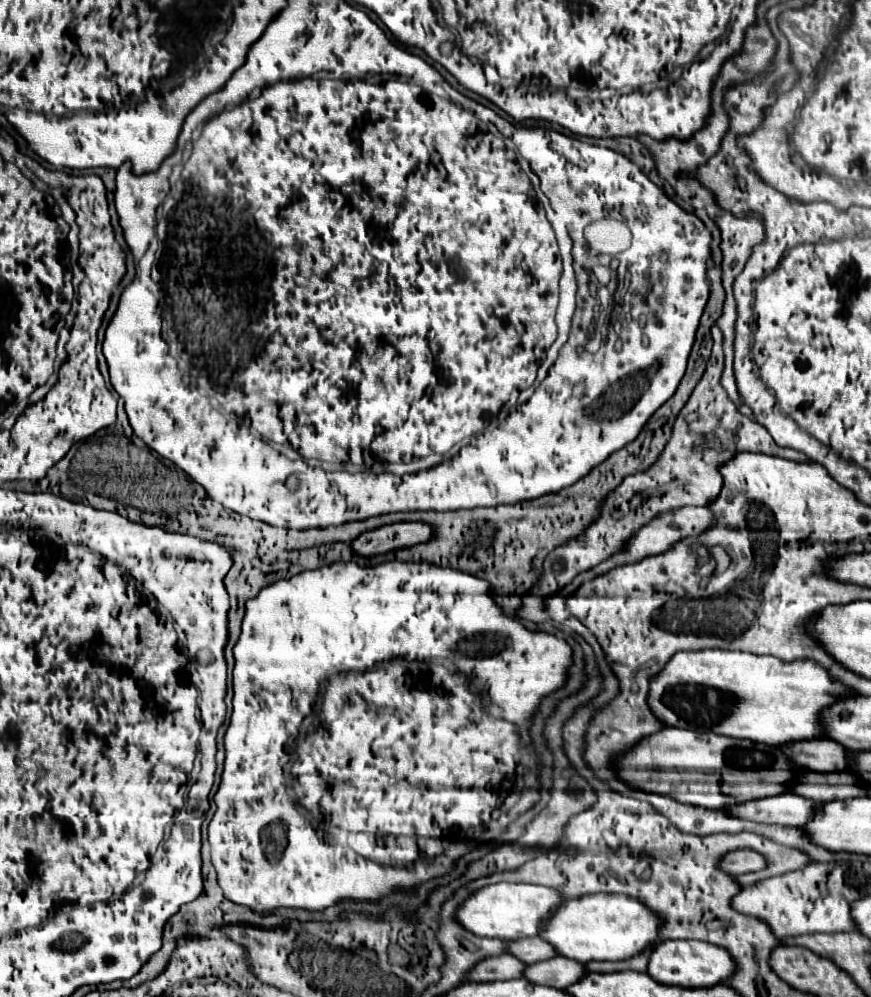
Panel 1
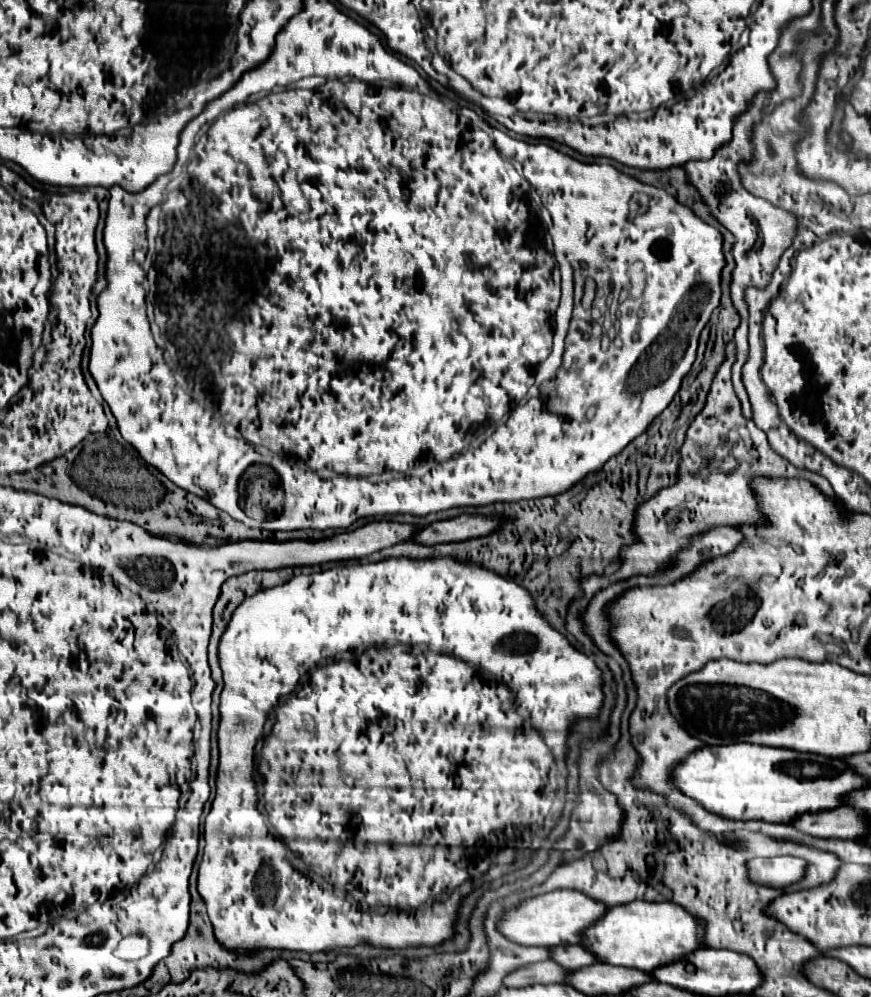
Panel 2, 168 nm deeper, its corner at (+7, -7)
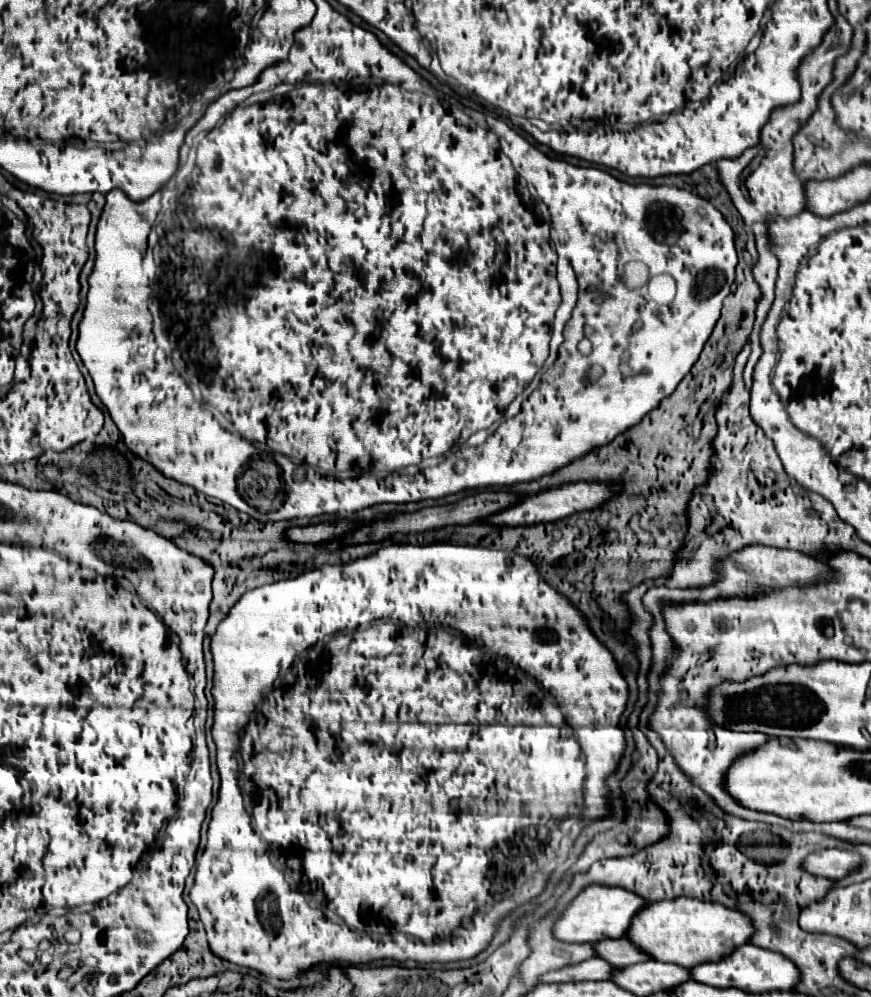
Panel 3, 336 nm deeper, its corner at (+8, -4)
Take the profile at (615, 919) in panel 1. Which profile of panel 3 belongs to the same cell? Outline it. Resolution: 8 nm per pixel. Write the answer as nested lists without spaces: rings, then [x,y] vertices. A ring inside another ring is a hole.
[[[678,897],[650,905],[650,909],[646,909],[646,913],[634,921],[634,929],[630,929],[628,939],[634,941],[640,949],[646,949],[646,953],[658,961],[678,963],[692,969],[694,965],[728,957],[736,947],[750,943],[752,935],[754,923],[750,917],[746,917],[746,913],[724,907],[722,903]]]

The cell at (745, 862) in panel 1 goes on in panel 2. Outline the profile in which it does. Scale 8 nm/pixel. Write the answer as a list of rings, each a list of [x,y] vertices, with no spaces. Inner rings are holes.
[[[777,856],[777,858],[751,858],[747,860],[747,876],[763,886],[781,888],[793,884],[803,878],[805,862],[793,856]]]

